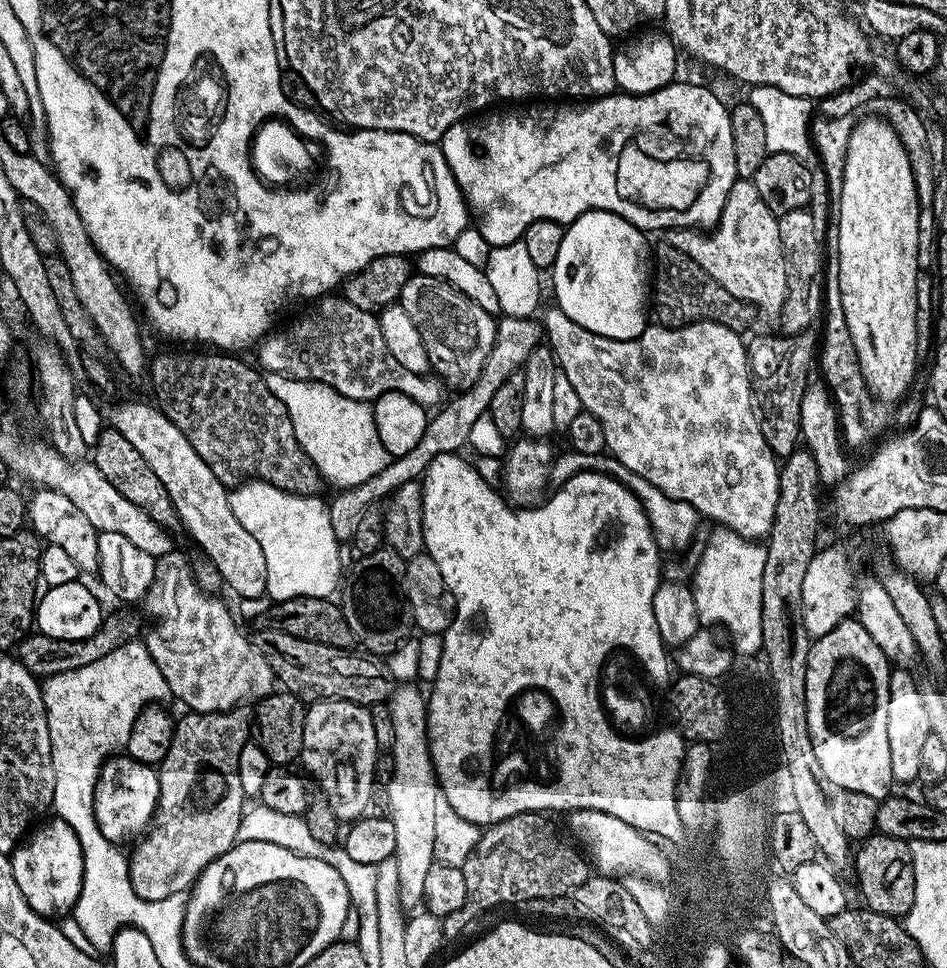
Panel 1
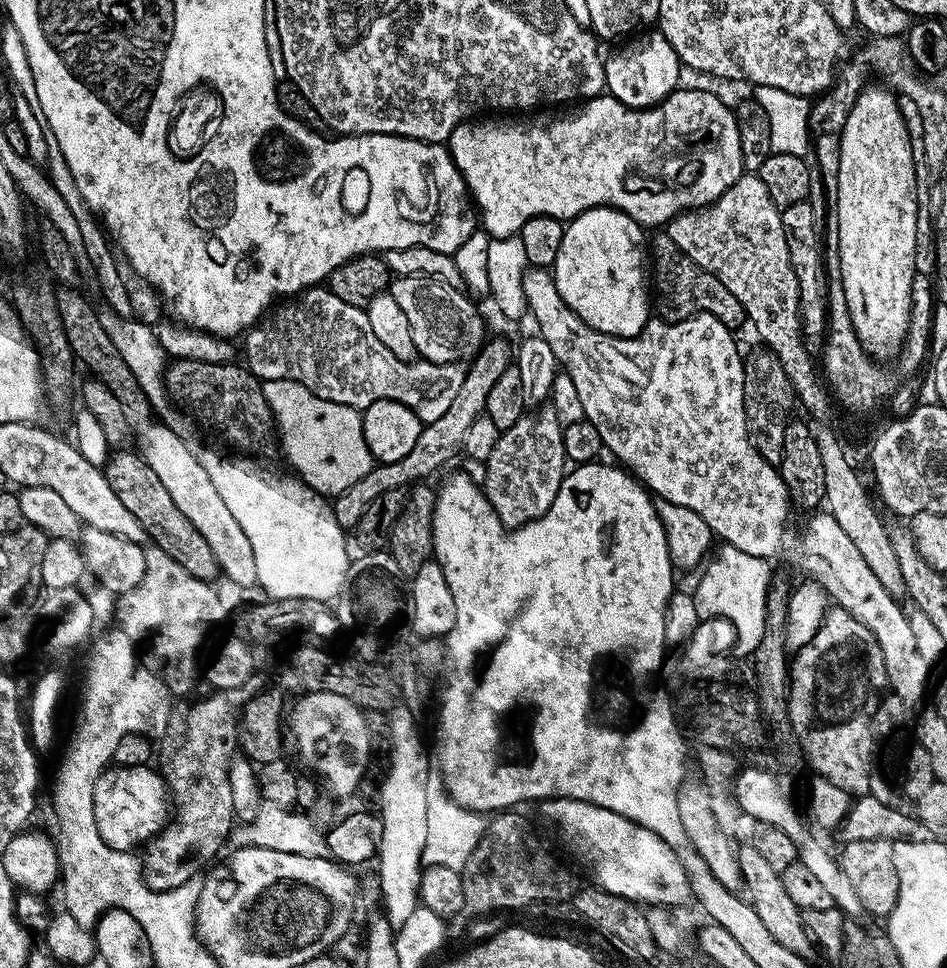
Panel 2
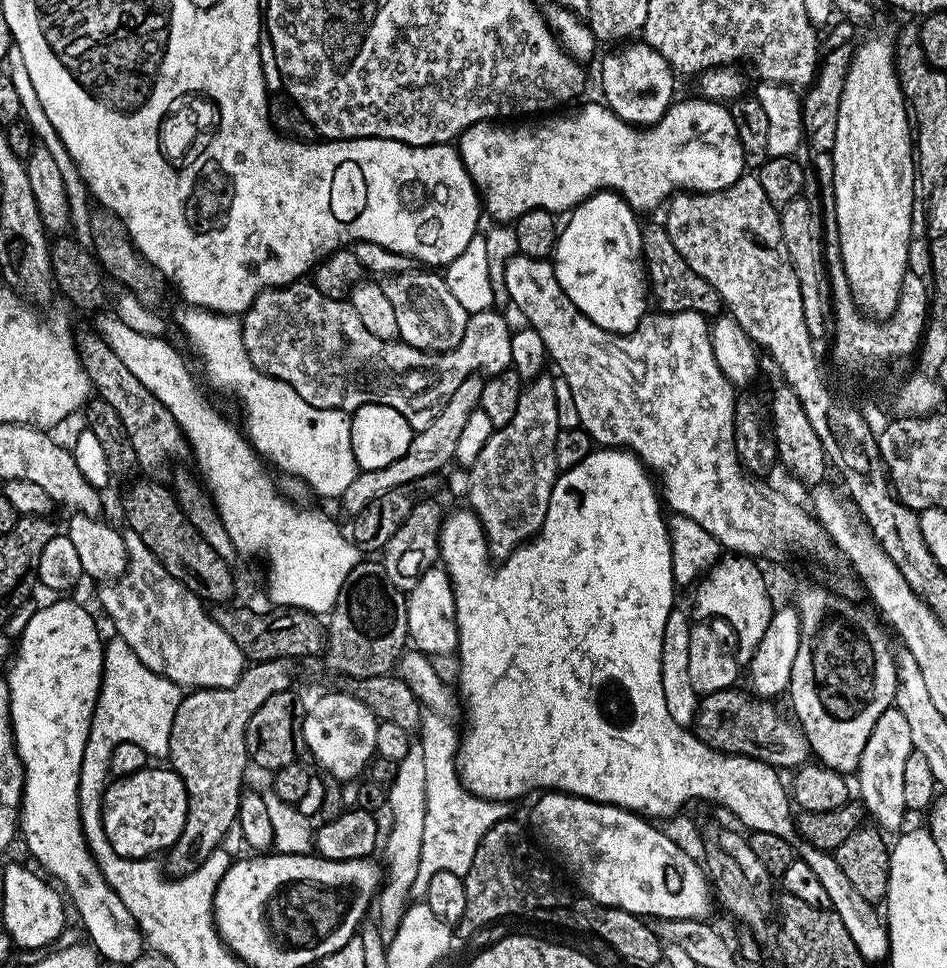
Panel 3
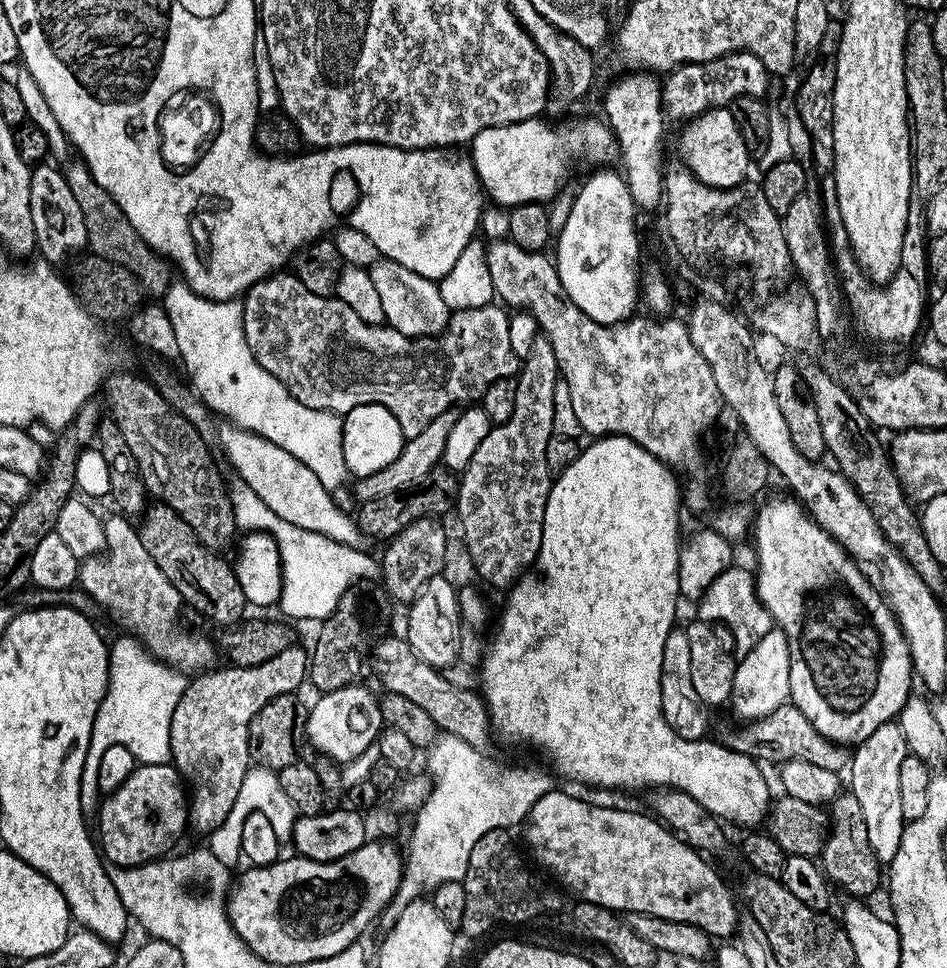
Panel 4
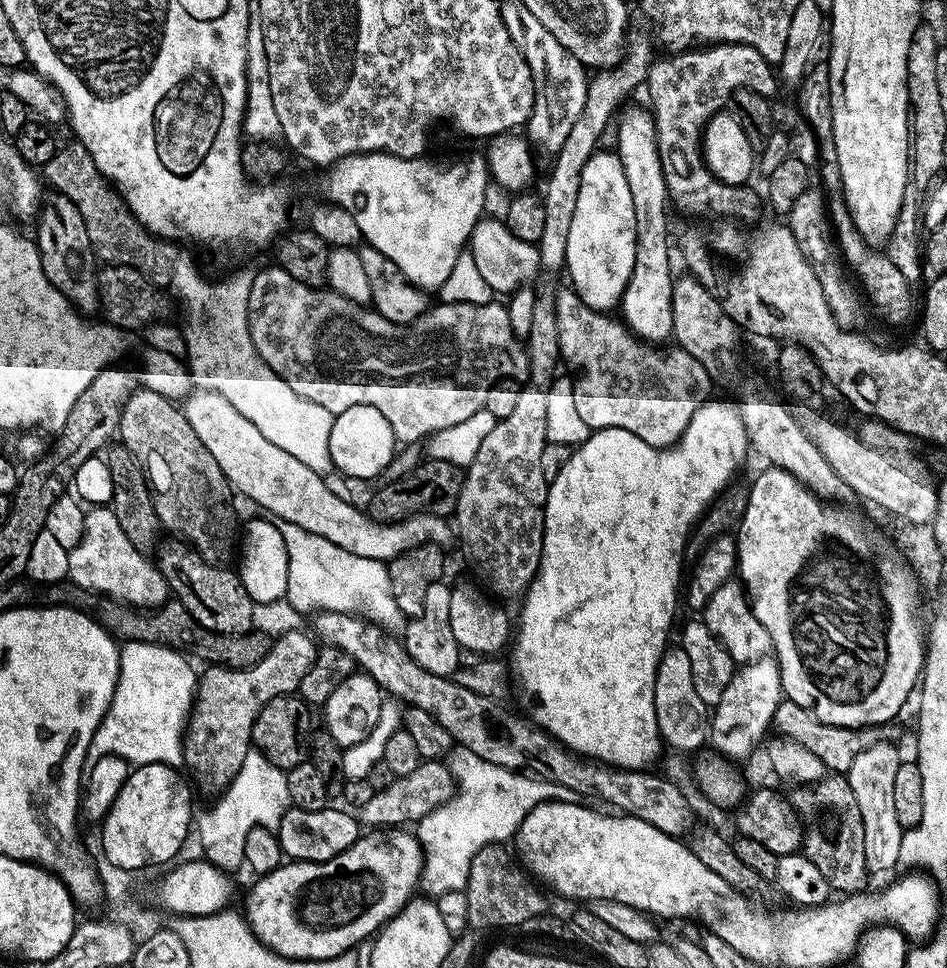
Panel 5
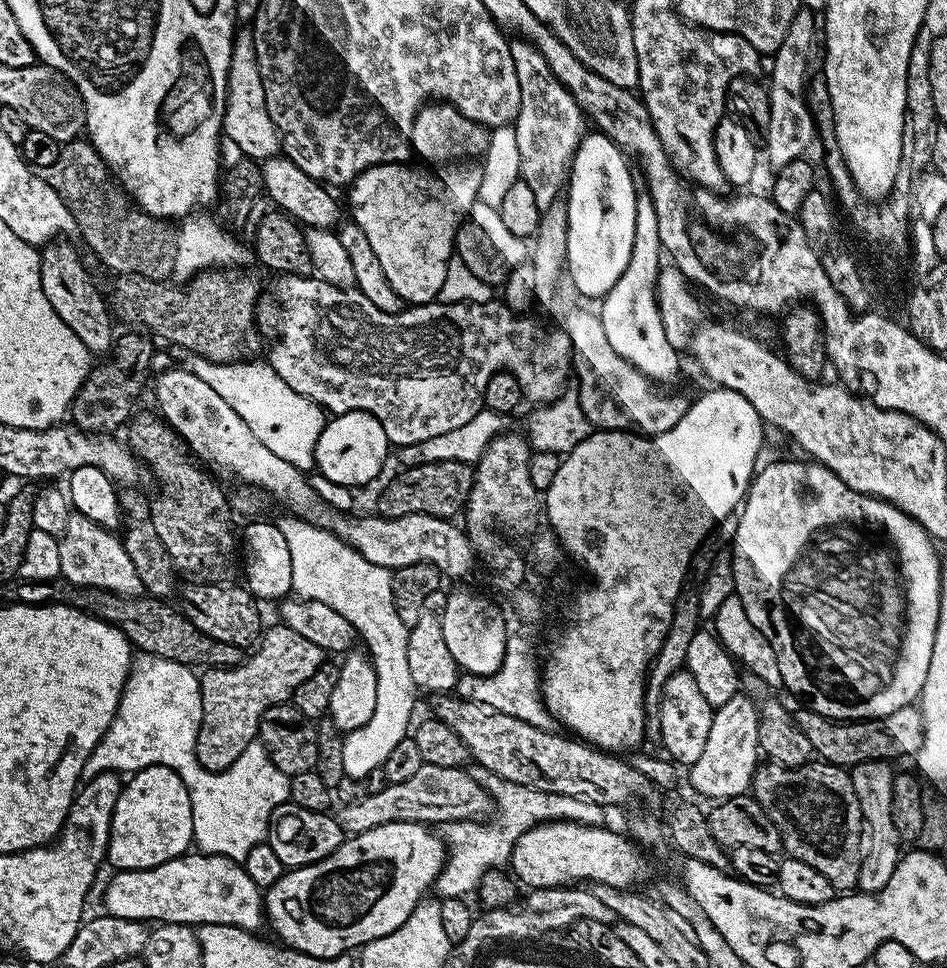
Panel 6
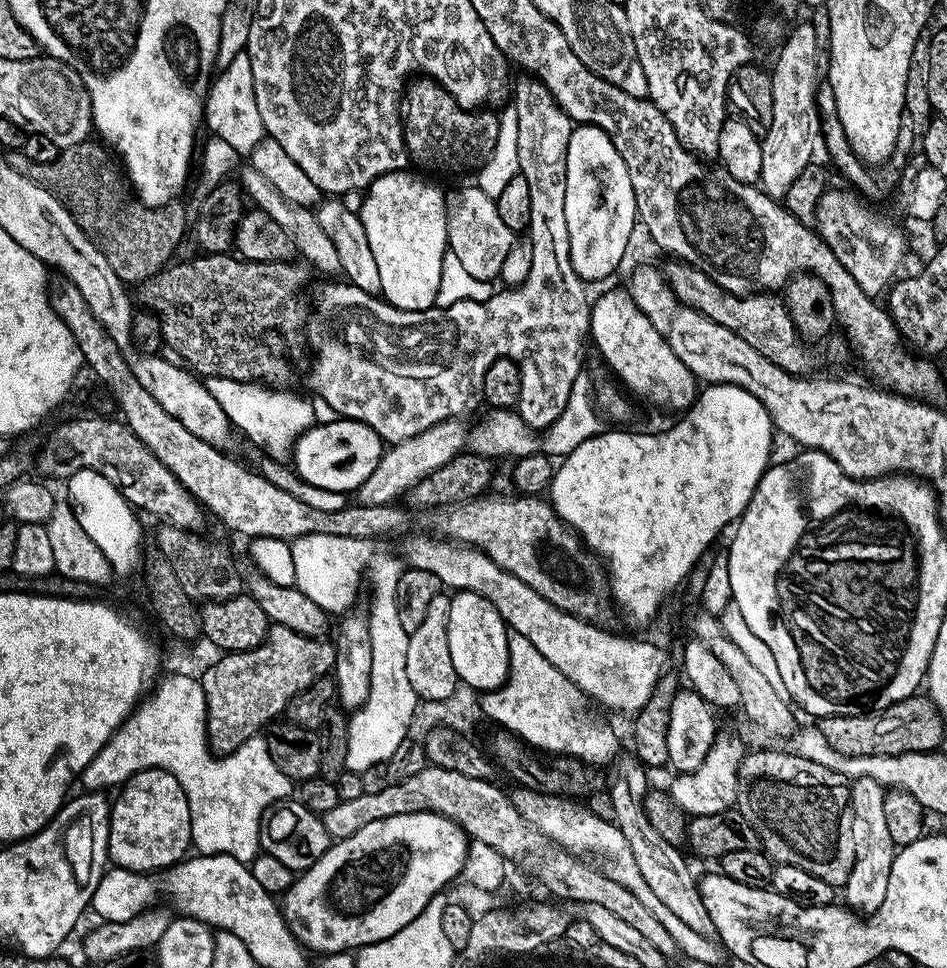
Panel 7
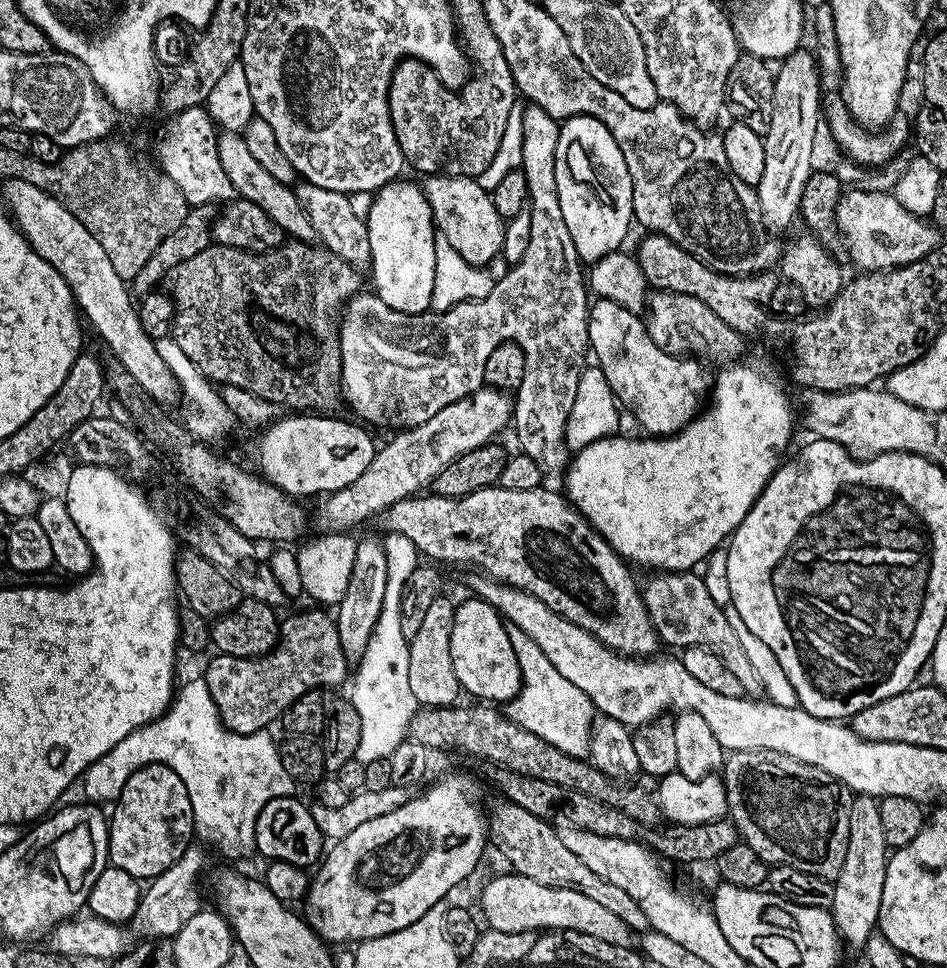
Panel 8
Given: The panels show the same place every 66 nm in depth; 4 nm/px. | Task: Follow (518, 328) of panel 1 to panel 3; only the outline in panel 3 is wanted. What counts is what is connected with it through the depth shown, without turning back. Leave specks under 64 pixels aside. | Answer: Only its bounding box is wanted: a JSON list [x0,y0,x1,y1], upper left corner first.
[342,375,484,514]

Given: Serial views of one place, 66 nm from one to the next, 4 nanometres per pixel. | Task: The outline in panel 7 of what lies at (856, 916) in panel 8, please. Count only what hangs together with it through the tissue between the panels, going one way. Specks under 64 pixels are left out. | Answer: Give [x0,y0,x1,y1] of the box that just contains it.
[842,776,898,914]

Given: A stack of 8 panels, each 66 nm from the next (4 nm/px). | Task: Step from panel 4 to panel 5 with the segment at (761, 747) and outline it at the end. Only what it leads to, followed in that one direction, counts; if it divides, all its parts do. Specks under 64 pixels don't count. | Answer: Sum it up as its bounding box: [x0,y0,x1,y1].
[774,698,893,774]

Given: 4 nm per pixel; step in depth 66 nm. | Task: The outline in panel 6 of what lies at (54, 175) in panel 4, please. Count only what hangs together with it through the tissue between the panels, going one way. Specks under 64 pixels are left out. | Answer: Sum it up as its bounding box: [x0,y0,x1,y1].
[39,238,116,356]

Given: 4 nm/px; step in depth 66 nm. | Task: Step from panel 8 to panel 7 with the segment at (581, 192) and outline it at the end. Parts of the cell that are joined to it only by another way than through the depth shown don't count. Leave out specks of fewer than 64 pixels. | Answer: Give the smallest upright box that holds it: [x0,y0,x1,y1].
[566,123,638,282]

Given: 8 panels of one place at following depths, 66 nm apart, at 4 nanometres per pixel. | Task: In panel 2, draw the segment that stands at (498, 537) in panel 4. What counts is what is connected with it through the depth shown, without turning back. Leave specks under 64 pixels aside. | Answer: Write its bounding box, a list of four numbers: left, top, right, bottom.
[482,406,566,529]

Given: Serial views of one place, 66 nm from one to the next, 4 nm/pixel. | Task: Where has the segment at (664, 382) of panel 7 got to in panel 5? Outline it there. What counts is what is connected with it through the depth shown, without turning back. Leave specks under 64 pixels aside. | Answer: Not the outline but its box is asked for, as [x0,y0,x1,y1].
[615,108,674,342]

